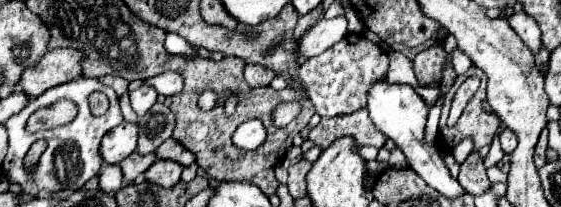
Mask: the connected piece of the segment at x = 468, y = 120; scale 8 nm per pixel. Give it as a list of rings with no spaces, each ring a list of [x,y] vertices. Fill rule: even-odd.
[[[471,67],[467,73],[459,75],[455,85],[449,89],[447,97],[445,97],[445,103],[443,103],[443,113],[441,113],[441,123],[447,119],[447,113],[449,113],[449,105],[451,105],[451,99],[455,95],[455,91],[459,89],[459,85],[471,77],[471,75],[477,75],[481,79],[481,85],[477,89],[477,93],[473,95],[473,99],[469,101],[469,105],[465,107],[463,115],[459,117],[457,125],[453,127],[447,127],[447,125],[439,125],[439,137],[443,139],[443,147],[447,149],[453,149],[461,139],[465,137],[471,137],[475,141],[475,151],[479,151],[485,143],[491,143],[497,127],[499,127],[499,117],[497,115],[487,115],[483,109],[481,109],[481,101],[485,99],[485,87],[487,87],[487,77],[481,69],[477,67]]]

